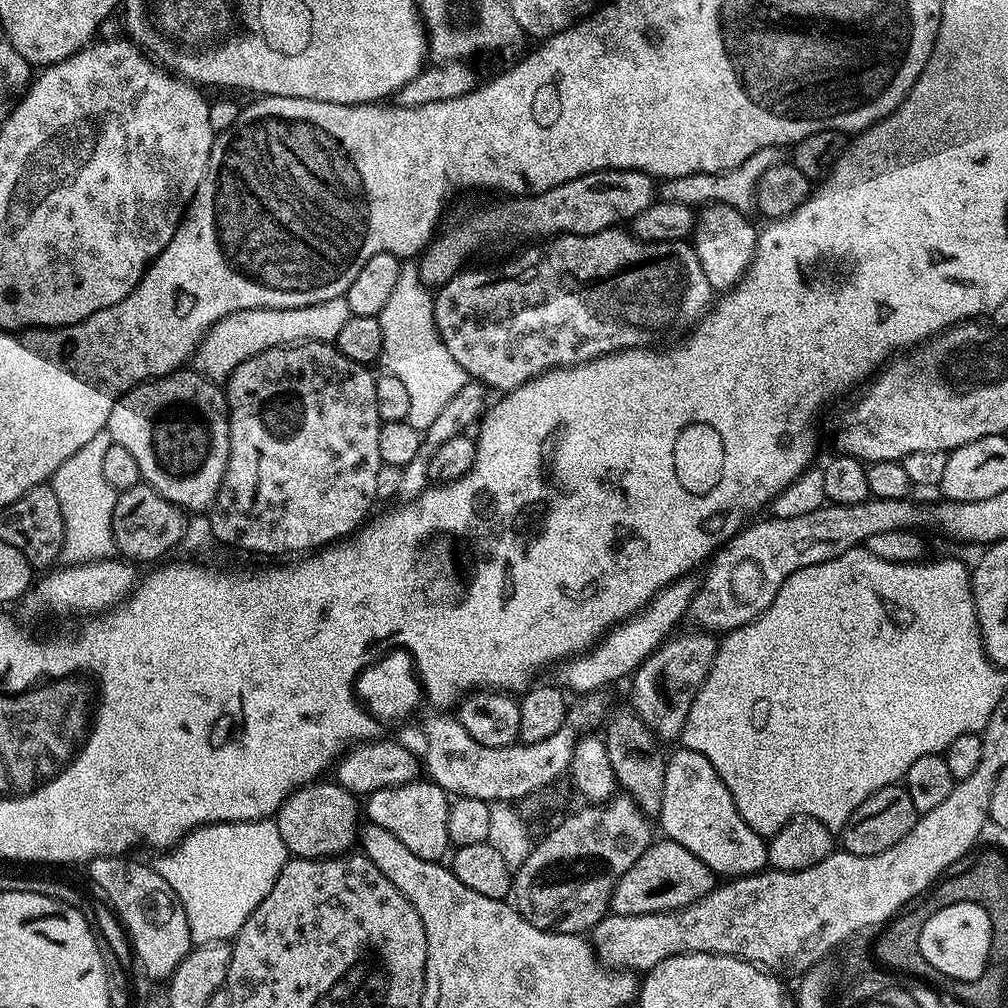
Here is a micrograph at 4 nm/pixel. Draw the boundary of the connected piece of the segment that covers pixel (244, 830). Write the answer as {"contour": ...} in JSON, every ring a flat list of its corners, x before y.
{"contour":[[275,819,236,820,232,824,205,824,192,829,179,845,165,851,154,867,166,882,178,894,182,902,182,910,186,910,186,922,190,922,190,934,193,945,209,944,219,940,231,941,242,930,246,918,254,914,254,910,270,894,274,882,278,882,278,874,282,874,284,865,290,859,286,842,282,842,282,834,278,834]]}

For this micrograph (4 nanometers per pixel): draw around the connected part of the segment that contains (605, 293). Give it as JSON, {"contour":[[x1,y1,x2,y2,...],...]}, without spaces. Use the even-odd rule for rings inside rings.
{"contour":[[617,226,602,230,598,234,586,234,585,236,561,234,537,244,540,244,537,248,526,249,521,260,508,260,501,268,469,267,467,270,462,270,458,274,454,274,454,278,450,278,450,282,446,282,434,292,432,301,434,322,442,342,450,350,451,357,458,362,459,366,462,366,465,377,480,381,489,390,497,388,497,393,512,392,518,386,530,382,535,376,550,371,551,368,568,368,571,364,584,364,587,360,593,360,611,352,624,352,628,348,660,346,668,342,663,342,663,340,670,339,672,335,682,335,680,337,683,337,685,334,691,333,714,303,713,288,706,280,705,271,698,262,698,254,695,253,693,245,688,240,646,242,632,235,631,231]]}

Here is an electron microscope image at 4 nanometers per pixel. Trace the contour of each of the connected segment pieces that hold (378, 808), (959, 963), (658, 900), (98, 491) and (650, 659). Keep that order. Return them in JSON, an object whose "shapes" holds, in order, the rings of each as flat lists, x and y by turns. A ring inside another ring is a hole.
{"shapes":[[[421,778,406,786,383,788,372,793,366,800,366,820,367,823,382,826,382,830,390,830,390,834,400,839,418,858,440,862,450,848,446,830,449,803,448,793,431,780]],[[958,902,938,910,922,926,920,949,922,958,935,970,954,980,974,980,983,974,989,963,991,948,991,918,986,910,970,902]],[[660,838,622,874,618,886,614,886,611,911,618,916,637,916,638,914,654,914,655,912,676,912,679,908,690,906,717,887,718,877,715,872,702,862,702,858,694,858,686,846,678,846,678,842]],[[102,431,94,434,82,450,70,454,62,466,52,475,51,486,58,494,58,506,62,506,64,523,64,541,61,557,68,564,85,564,91,560,106,560,116,552,116,543,112,533,112,519,118,493,106,482,102,465,106,450,112,445,112,435]],[[691,630,677,631,675,635,655,648,639,668,632,673,631,707,646,722,646,726,661,741,679,741,684,735,686,718,690,714,690,706,698,694,698,690,706,682,710,674,710,666,714,666,718,640,711,632]]]}

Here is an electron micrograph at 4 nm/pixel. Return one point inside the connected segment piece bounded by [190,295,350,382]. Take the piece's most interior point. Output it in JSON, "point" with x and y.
{"point":[243,335]}

